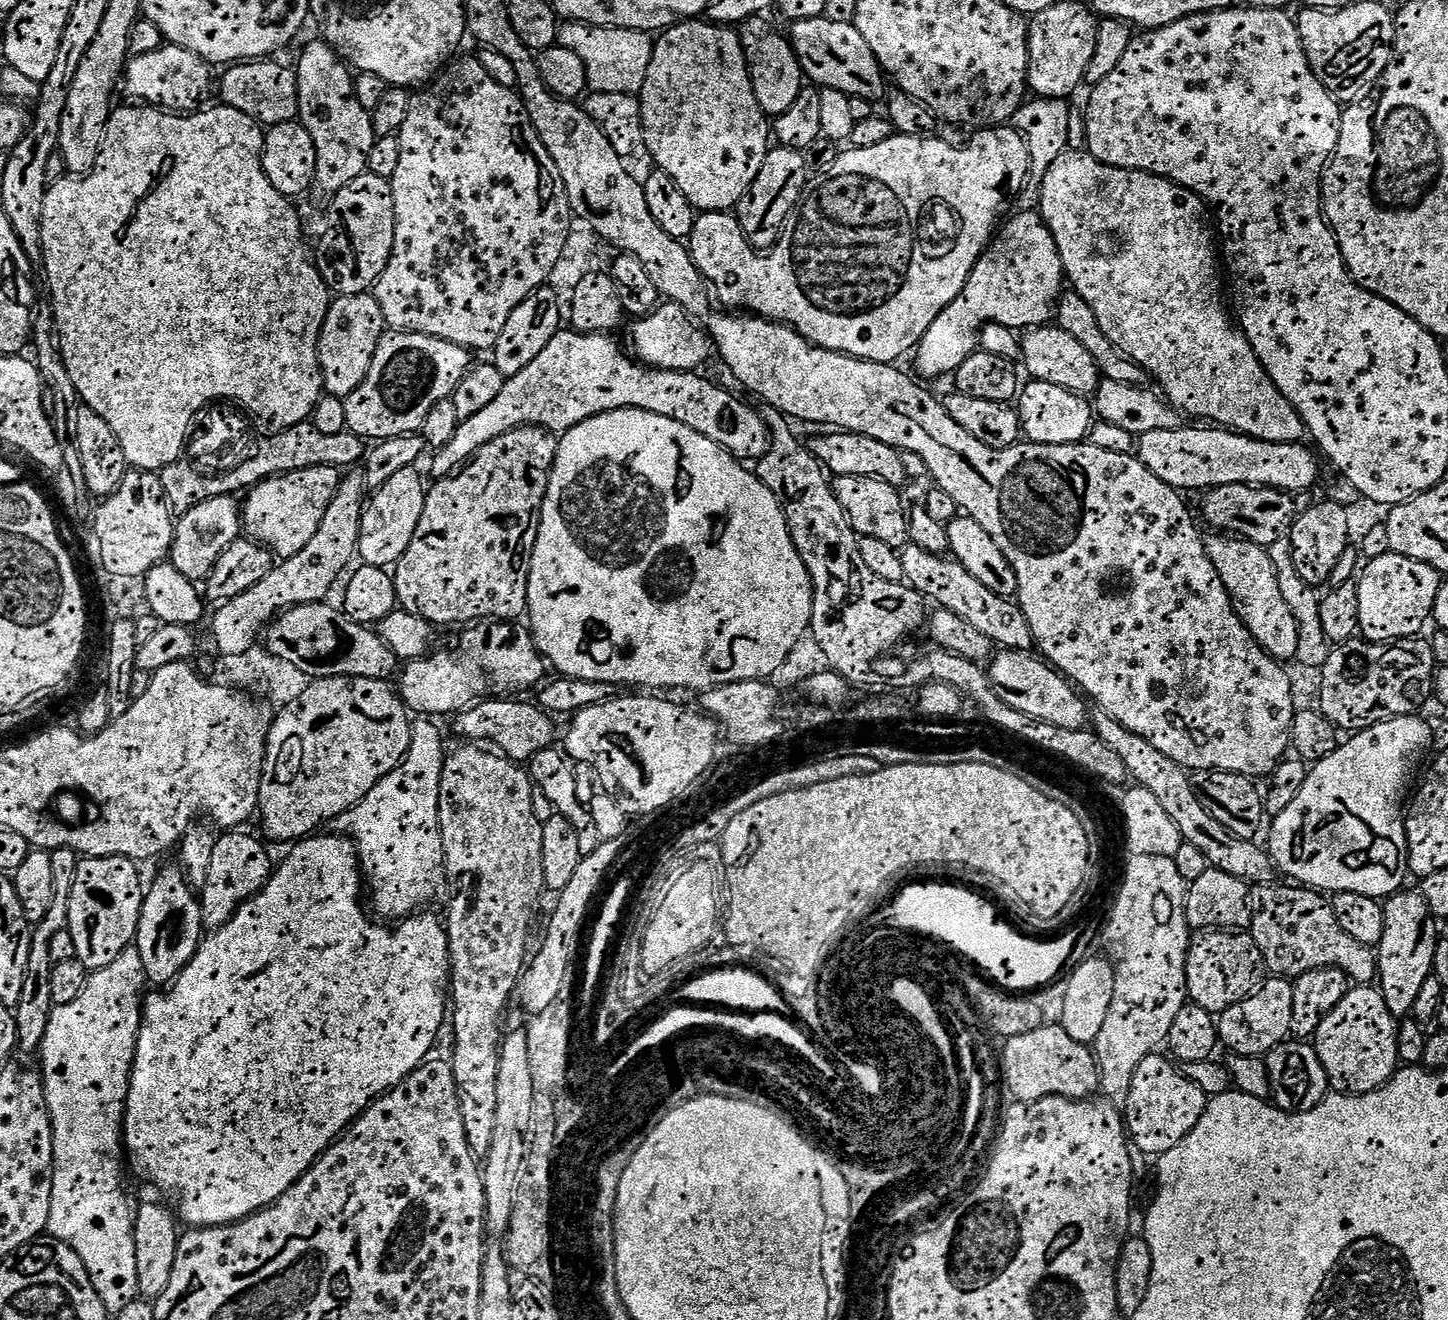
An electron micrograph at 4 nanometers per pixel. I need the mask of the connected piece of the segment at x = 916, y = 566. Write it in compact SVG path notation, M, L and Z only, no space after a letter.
M911 542L899 549L899 556L908 587L916 589L929 601L937 600L935 603L939 607L970 622L970 626L974 626L978 634L986 634L993 645L1013 652L1027 652L1033 647L1032 631L1019 603L1015 599L994 594L994 590L986 590L986 586L982 586L982 582L978 582L978 578L974 578L974 574L970 574L970 570L966 570L966 566L962 566L955 558L937 554Z

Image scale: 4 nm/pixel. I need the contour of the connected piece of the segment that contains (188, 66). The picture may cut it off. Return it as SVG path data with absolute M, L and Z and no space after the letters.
M161 43L161 48L152 48L149 52L144 52L141 56L133 55L127 61L126 67L122 72L122 88L129 92L132 96L144 100L145 105L163 108L169 112L177 114L188 114L197 107L196 104L208 92L208 87L213 87L214 72L209 63L202 59L198 54L194 54L190 50L186 50L177 44Z

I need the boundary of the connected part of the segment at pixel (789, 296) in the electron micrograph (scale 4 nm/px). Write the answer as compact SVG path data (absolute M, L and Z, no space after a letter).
M984 126L973 132L976 133L961 148L948 140L935 140L937 137L932 134L926 136L893 134L888 140L878 142L876 145L865 148L849 147L849 152L842 153L829 166L828 177L817 186L816 192L809 191L803 197L794 219L781 227L776 243L765 251L768 252L765 256L756 253L759 251L740 229L739 219L731 211L700 212L692 227L692 234L686 241L686 247L692 253L692 261L695 262L705 281L716 287L716 296L725 304L723 305L725 309L747 310L757 316L763 316L766 320L783 322L789 328L795 328L810 344L818 348L841 352L844 356L853 356L859 360L892 364L903 352L911 353L915 349L930 322L958 296L962 286L966 284L966 278L972 273L972 267L978 262L978 258L997 231L998 221L1001 219L1000 211L1007 206L1011 196L1012 199L1019 197L1024 191L1024 183L1028 180L1028 147L1015 128Z

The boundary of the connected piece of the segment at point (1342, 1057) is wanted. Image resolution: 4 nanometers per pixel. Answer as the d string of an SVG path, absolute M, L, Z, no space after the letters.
M1352 986L1336 1006L1319 1017L1314 1047L1316 1056L1322 1062L1324 1074L1333 1089L1349 1094L1373 1092L1375 1088L1387 1083L1398 1070L1400 1060L1396 1045L1398 1020L1386 1006L1384 996L1376 986Z

